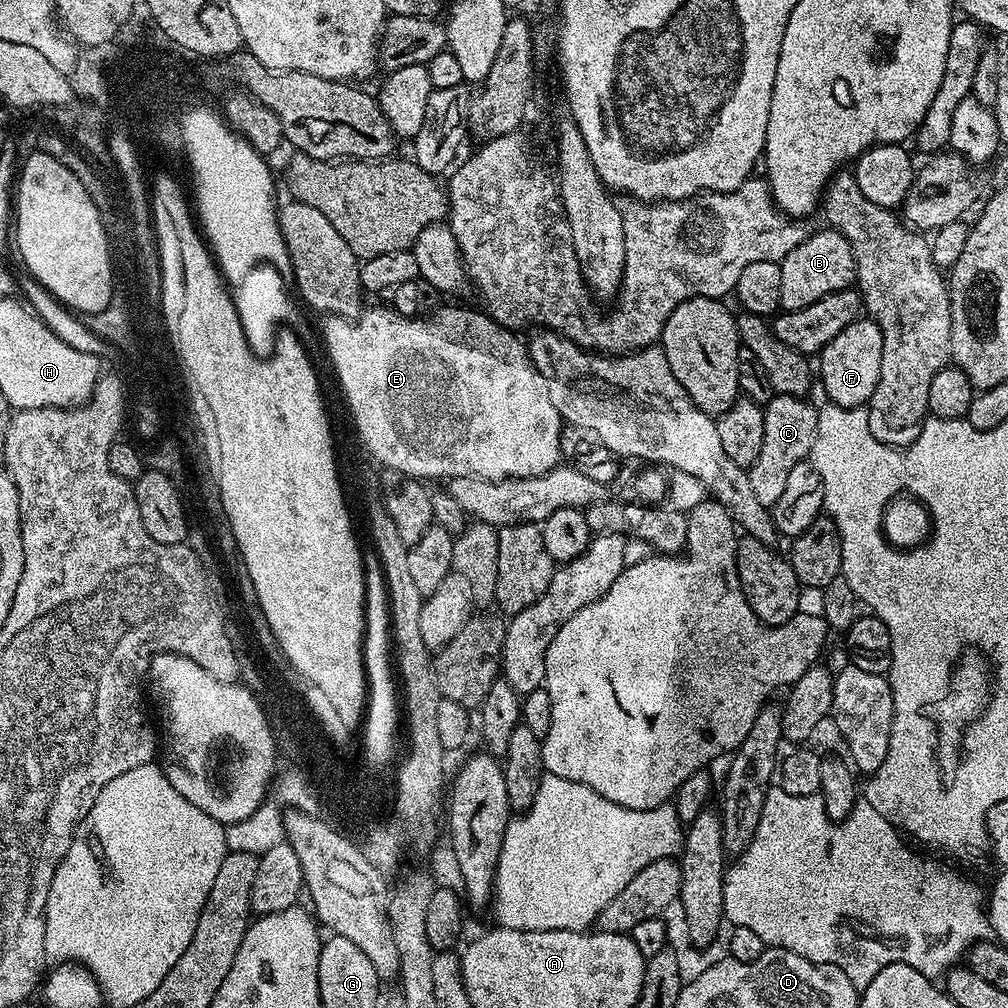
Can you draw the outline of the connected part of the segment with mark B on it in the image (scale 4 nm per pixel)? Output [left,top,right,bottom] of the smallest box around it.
[779,227,856,311]

